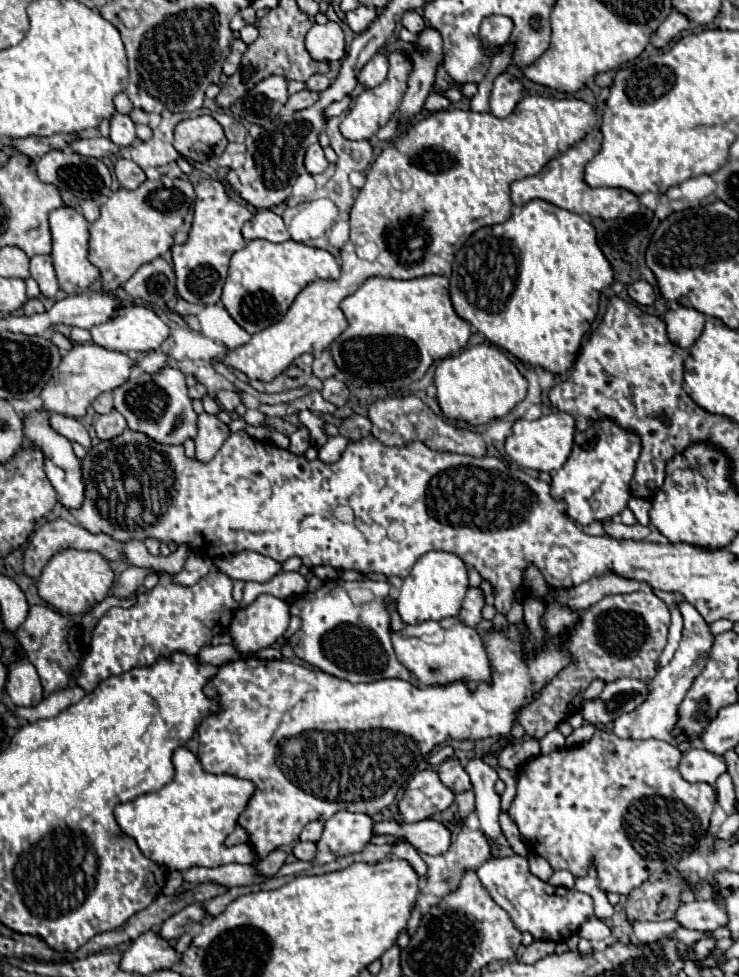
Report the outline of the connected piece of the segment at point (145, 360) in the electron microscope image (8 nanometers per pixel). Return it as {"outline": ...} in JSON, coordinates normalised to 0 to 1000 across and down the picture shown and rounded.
{"outline":[[[207,360],[207,362],[199,362],[194,366],[183,366],[183,373],[191,375],[194,381],[202,381],[202,383],[218,379],[221,375],[226,375],[226,371],[229,371],[229,366],[221,360]]]}

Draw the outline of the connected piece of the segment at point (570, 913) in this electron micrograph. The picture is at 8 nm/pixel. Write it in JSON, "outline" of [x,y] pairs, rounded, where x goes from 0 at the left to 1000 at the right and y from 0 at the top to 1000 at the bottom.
{"outline":[[[689,876],[689,878],[664,878],[645,890],[648,901],[664,915],[664,919],[689,933],[694,946],[702,954],[716,954],[724,962],[765,964],[783,948],[797,942],[802,936],[802,919],[797,915],[773,911],[773,909],[748,909],[740,903],[729,901],[716,893],[713,878]]]}

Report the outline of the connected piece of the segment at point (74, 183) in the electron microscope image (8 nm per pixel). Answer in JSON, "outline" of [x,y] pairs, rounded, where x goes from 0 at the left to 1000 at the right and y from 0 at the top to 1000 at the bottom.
{"outline":[[[69,154],[50,164],[53,184],[80,194],[104,197],[104,203],[131,205],[150,190],[150,176],[134,162],[107,160],[96,154]]]}

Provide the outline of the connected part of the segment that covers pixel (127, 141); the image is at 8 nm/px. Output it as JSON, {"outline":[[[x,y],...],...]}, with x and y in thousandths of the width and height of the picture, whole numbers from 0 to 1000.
{"outline":[[[156,117],[150,123],[150,137],[147,143],[158,149],[177,149],[183,145],[183,127],[175,119],[169,117]]]}

